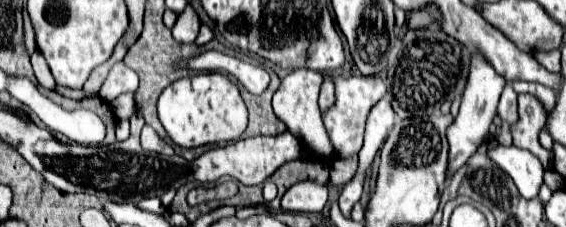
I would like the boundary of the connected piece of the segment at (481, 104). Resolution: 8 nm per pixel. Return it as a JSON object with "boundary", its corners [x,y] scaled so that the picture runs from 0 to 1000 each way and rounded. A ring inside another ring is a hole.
{"boundary":[[[836,233],[832,260],[832,313],[829,313],[829,357],[818,410],[818,445],[811,471],[811,507],[800,524],[800,542],[790,559],[790,621],[793,621],[793,727],[790,727],[790,797],[825,718],[825,700],[846,656],[846,639],[853,630],[853,604],[864,586],[864,551],[871,542],[871,515],[878,507],[878,454],[882,454],[882,419],[889,401],[889,383],[896,348],[889,348],[885,330],[878,330],[878,313],[871,313],[871,295],[864,278],[857,278],[857,260],[850,260],[850,242]]]}

